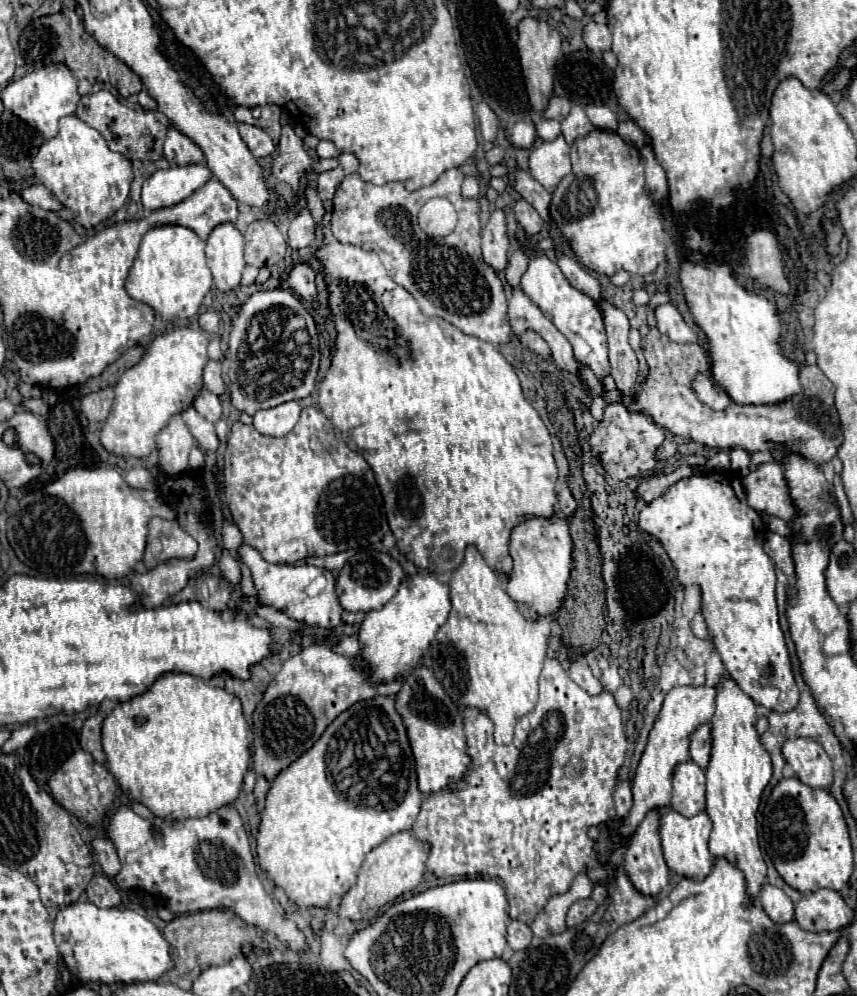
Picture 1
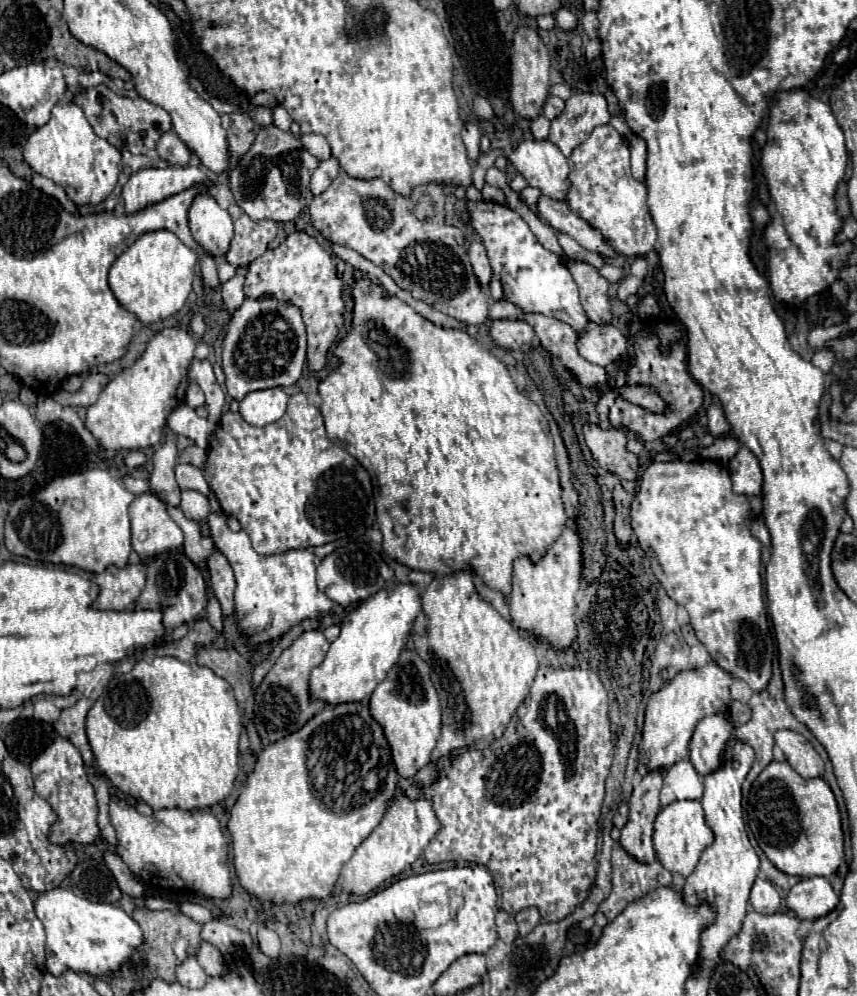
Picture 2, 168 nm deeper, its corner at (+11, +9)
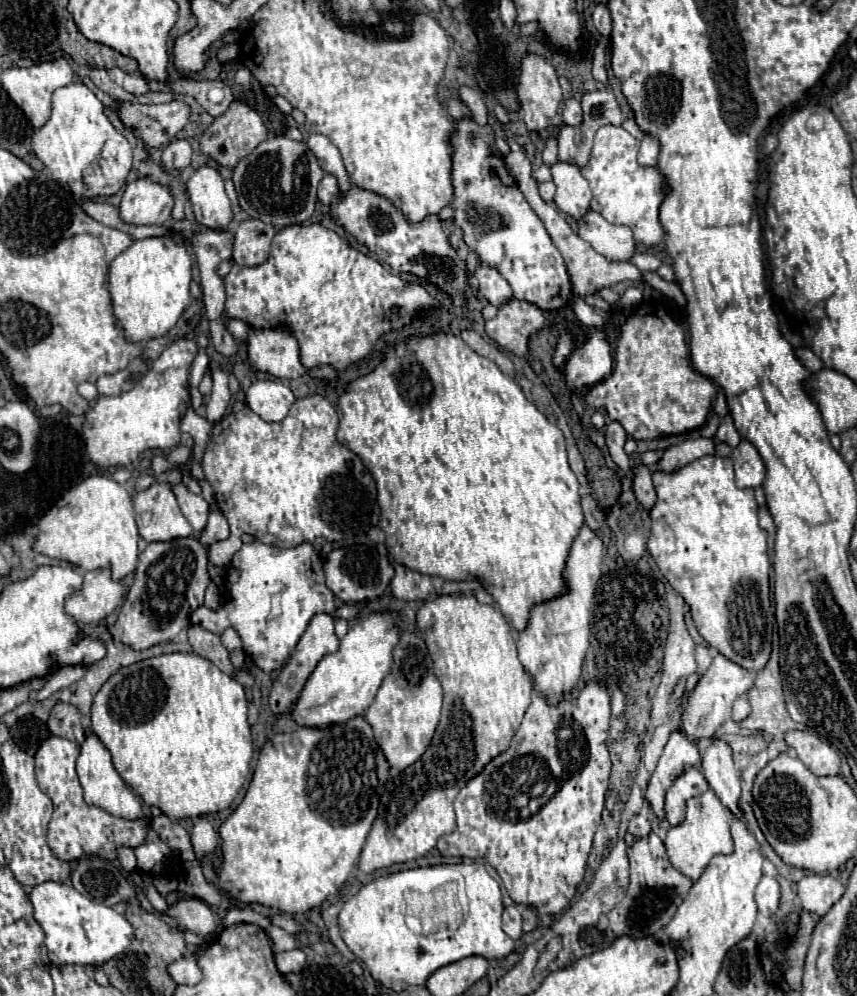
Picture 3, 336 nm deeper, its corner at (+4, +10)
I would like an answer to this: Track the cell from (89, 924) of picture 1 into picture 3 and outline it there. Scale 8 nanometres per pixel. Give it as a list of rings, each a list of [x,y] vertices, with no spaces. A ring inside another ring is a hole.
[[[58,882],[38,884],[30,892],[30,900],[34,906],[34,918],[46,932],[44,944],[54,966],[62,964],[100,966],[110,958],[122,954],[134,938],[134,928],[122,914],[118,914],[110,906],[90,902],[68,884]]]

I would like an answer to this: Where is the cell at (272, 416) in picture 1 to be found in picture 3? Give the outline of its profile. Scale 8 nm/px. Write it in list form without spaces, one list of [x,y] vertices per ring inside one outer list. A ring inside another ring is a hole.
[[[256,380],[246,392],[246,404],[266,422],[280,422],[288,414],[294,400],[296,396],[292,390],[274,380]]]

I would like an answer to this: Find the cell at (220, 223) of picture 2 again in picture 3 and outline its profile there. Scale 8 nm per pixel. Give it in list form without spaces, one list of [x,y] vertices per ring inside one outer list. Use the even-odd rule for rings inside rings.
[[[202,166],[186,182],[194,218],[210,230],[228,230],[234,214],[218,170]]]

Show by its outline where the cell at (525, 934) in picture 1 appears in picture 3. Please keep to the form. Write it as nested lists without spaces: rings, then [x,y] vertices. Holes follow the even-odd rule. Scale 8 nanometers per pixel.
[[[516,904],[504,908],[502,930],[504,930],[512,940],[518,940],[518,938],[522,936],[522,916],[520,916],[520,908],[518,908]]]

